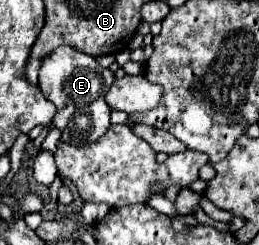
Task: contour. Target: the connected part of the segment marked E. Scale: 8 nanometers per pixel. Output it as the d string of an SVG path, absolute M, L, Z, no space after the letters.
M59 47L43 61L39 69L39 89L57 107L51 125L61 131L63 143L85 147L109 131L111 107L105 103L105 95L111 89L113 79L115 75L101 67L95 57L75 51L73 47Z

